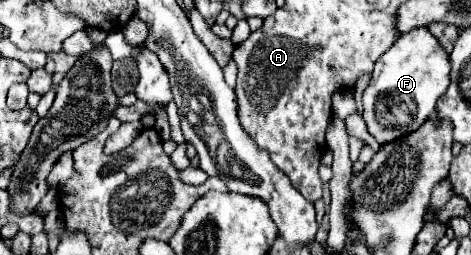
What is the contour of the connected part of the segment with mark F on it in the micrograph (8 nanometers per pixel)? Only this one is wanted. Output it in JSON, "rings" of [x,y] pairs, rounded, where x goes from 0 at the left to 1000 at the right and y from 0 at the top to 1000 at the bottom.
{"rings":[[[879,110],[854,133],[824,204],[815,204],[790,282],[786,329],[773,353],[773,478],[781,518],[807,557],[841,549],[845,486],[858,478],[858,525],[879,518],[917,455],[930,384],[955,337],[955,212],[934,180],[930,149],[909,110]]]}

